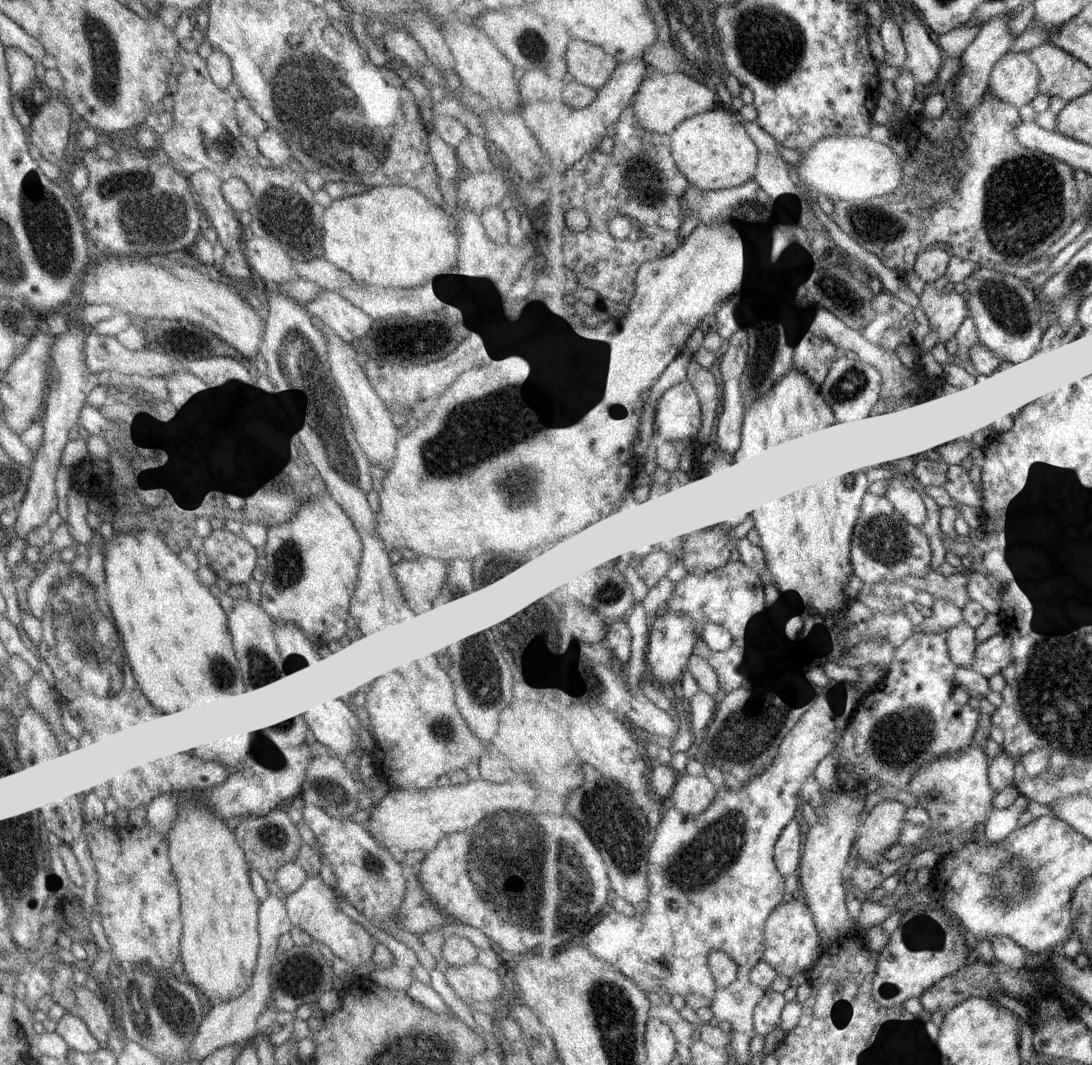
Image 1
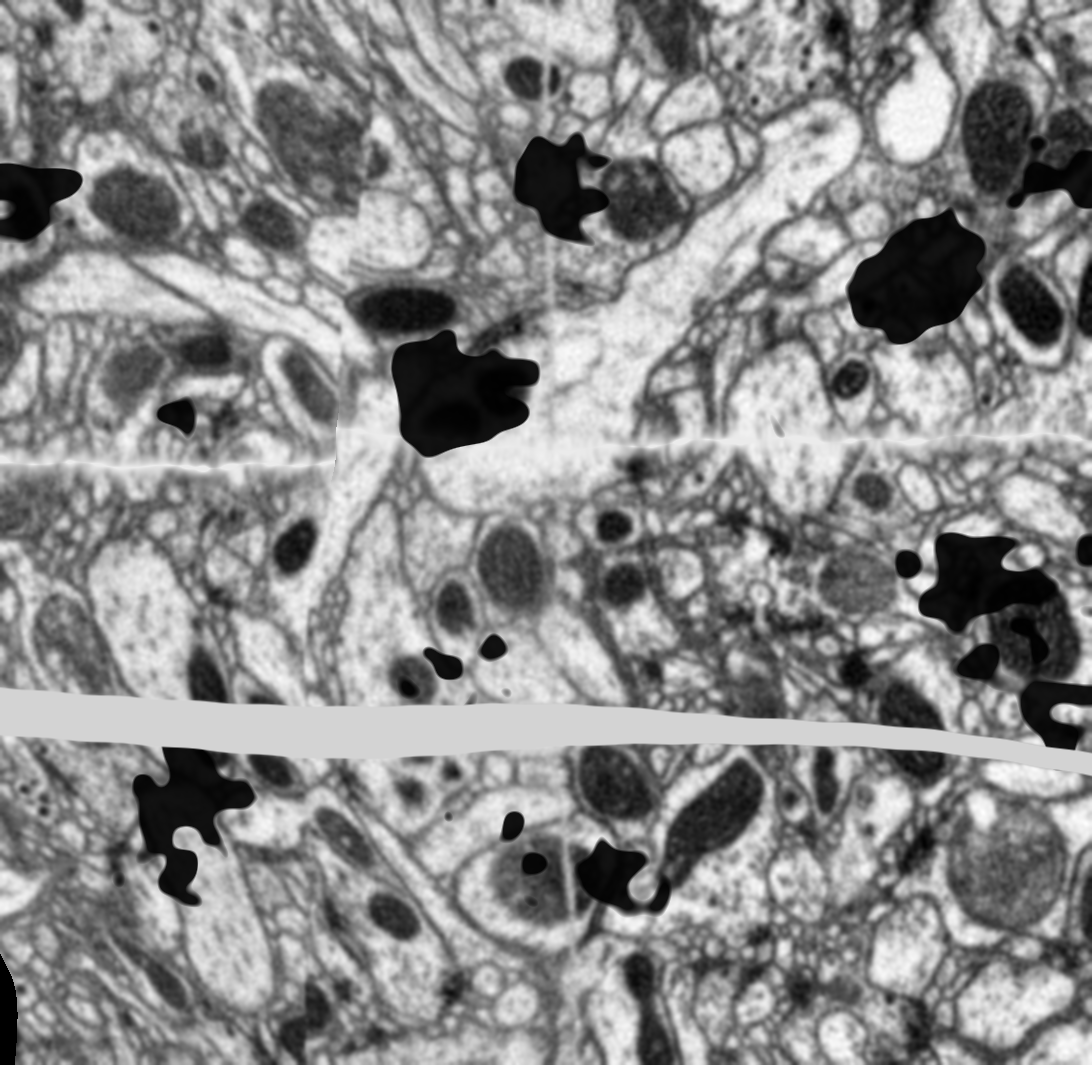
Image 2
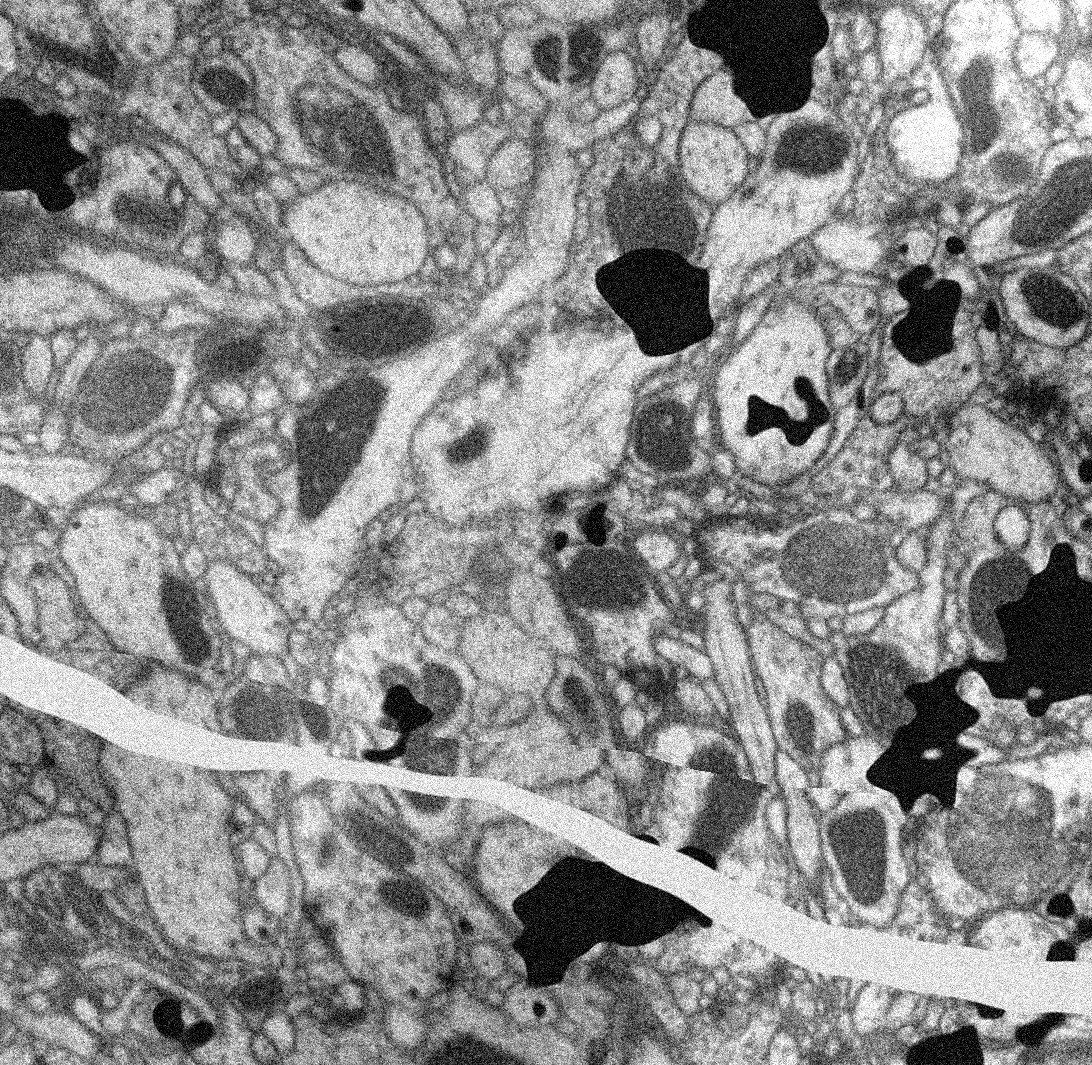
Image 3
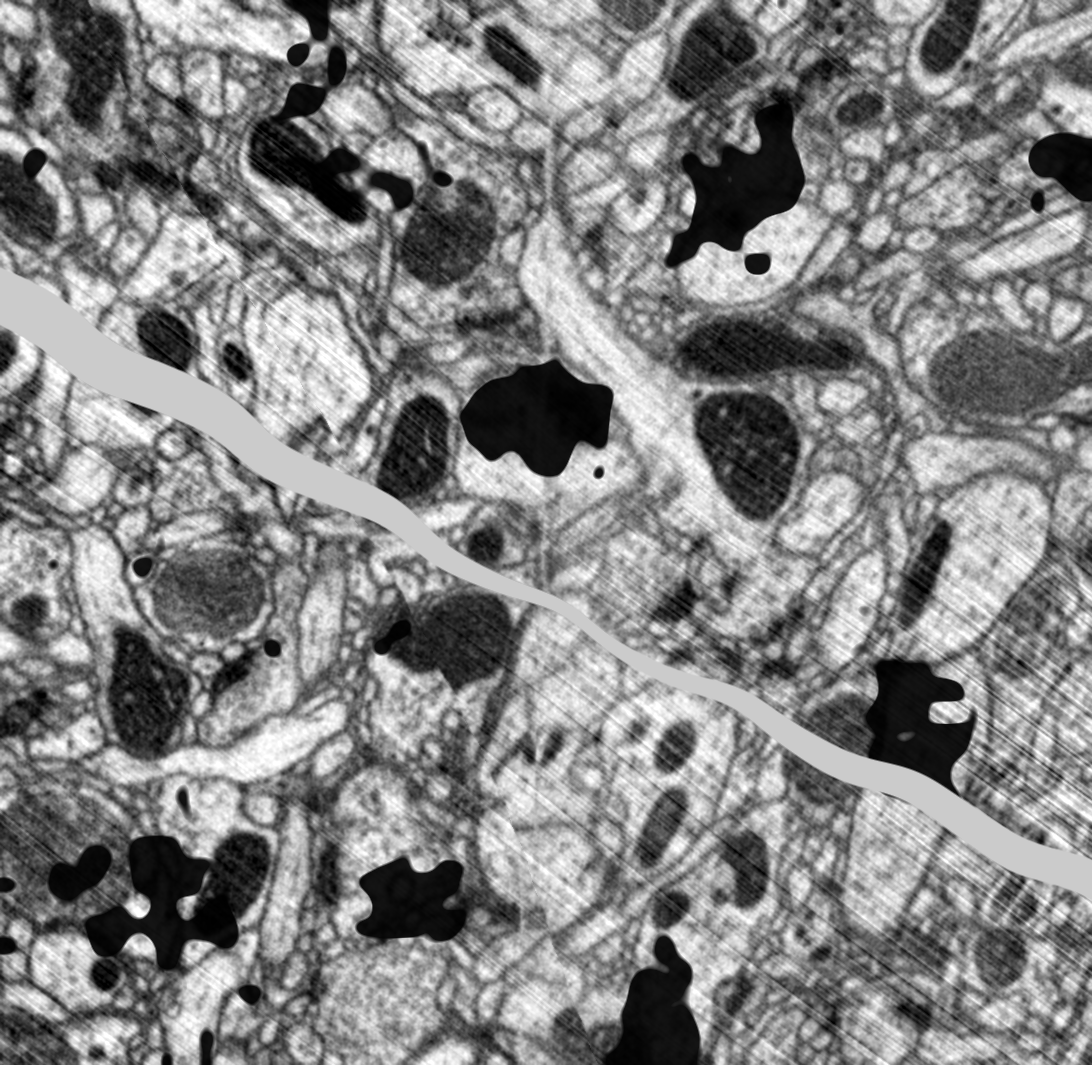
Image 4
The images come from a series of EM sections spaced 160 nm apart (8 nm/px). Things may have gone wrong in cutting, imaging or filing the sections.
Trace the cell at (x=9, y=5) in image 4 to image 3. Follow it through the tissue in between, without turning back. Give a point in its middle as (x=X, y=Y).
(x=1035, y=53)

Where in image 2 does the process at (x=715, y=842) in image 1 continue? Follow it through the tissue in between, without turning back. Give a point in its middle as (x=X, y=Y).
(x=721, y=822)

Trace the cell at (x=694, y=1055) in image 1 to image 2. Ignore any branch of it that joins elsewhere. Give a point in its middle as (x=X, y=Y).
(x=757, y=1000)

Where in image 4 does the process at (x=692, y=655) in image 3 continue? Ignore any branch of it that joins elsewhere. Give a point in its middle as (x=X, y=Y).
(x=272, y=747)

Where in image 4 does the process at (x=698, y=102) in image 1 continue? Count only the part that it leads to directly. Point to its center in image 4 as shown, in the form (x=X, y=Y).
(x=349, y=109)

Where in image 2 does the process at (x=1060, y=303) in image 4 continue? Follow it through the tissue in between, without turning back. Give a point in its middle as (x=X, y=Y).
(x=24, y=381)

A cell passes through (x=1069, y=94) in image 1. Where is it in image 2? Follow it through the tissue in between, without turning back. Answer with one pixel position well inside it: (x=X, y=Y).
(x=1051, y=0)

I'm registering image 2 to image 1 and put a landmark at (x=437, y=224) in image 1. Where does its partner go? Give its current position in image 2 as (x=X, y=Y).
(x=434, y=219)

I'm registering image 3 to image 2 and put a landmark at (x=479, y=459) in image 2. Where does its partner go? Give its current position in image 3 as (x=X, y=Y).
(x=450, y=488)

